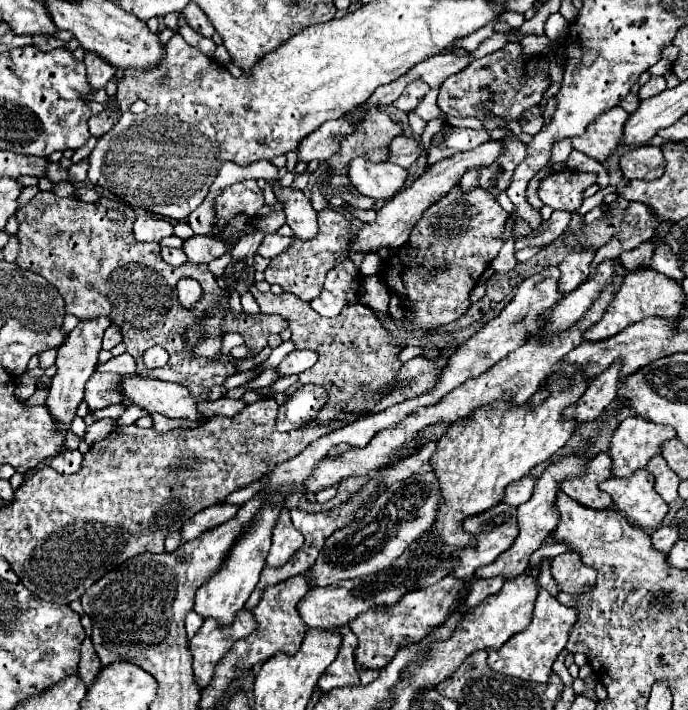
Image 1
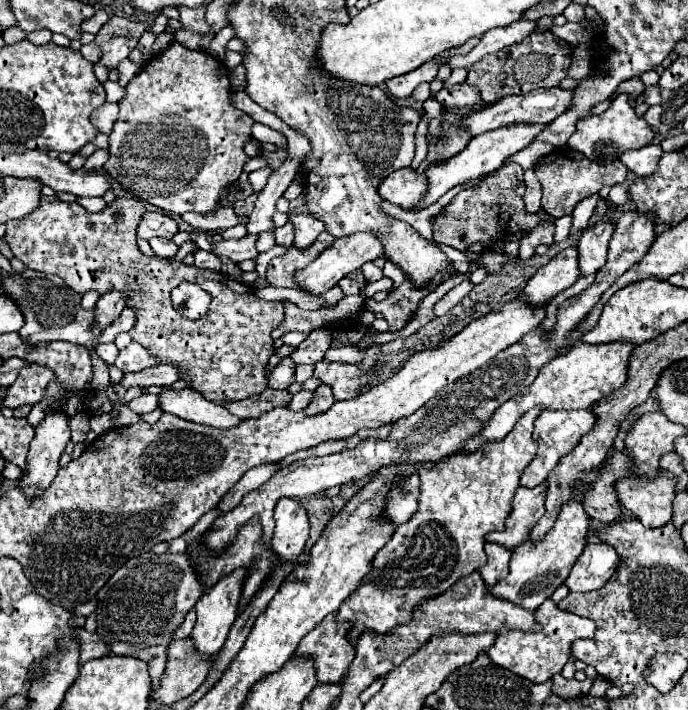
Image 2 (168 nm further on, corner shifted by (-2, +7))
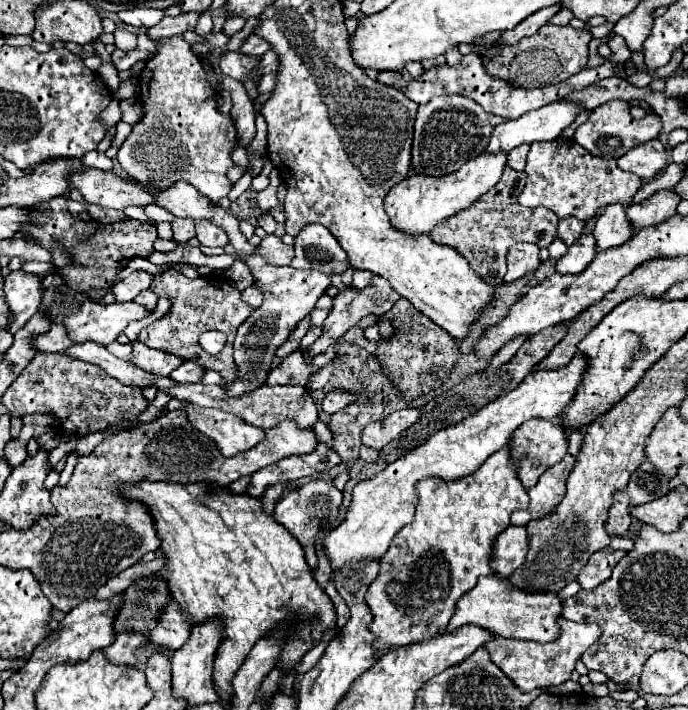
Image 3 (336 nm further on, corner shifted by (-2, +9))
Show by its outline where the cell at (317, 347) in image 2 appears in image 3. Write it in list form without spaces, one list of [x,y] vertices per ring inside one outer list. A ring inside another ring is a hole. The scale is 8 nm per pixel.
[[[373,276],[369,286],[363,288],[363,290],[353,290],[353,288],[345,288],[345,290],[339,290],[337,296],[333,298],[333,310],[329,312],[325,324],[323,324],[323,334],[309,346],[307,352],[303,352],[303,356],[307,360],[315,358],[317,354],[325,352],[331,344],[335,344],[351,326],[355,326],[363,316],[367,314],[377,314],[377,316],[383,316],[387,310],[391,310],[391,306],[399,300],[397,292],[391,288],[391,284],[387,284],[387,280],[383,276]]]

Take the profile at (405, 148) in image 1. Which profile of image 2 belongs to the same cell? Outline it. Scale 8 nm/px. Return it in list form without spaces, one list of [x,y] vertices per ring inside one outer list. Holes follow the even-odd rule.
[[[537,88],[529,94],[521,94],[521,96],[507,96],[499,102],[495,102],[493,106],[487,106],[471,116],[463,118],[463,124],[469,126],[471,134],[483,134],[489,130],[495,130],[499,126],[509,126],[509,124],[549,124],[553,122],[559,114],[563,114],[563,110],[567,110],[567,106],[571,106],[571,94],[573,90],[563,90],[563,88]]]

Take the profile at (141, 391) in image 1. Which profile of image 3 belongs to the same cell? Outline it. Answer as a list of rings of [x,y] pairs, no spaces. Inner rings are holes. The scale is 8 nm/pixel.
[[[197,404],[185,406],[189,422],[201,430],[205,436],[217,442],[217,448],[221,448],[223,456],[239,454],[247,448],[253,448],[263,440],[263,430],[247,424],[245,420],[227,414],[217,408],[201,408]]]

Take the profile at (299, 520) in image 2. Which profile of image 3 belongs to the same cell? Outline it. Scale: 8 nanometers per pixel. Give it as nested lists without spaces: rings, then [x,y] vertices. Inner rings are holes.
[[[313,480],[289,494],[285,494],[277,504],[275,504],[275,512],[273,518],[285,526],[301,544],[301,548],[307,554],[307,562],[311,568],[317,566],[317,556],[315,556],[315,534],[321,530],[321,522],[327,518],[335,518],[339,504],[341,504],[341,492],[333,486],[333,482],[329,480]]]

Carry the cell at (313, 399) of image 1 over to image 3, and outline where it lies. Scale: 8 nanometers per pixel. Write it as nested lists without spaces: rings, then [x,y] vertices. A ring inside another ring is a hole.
[[[331,390],[331,392],[327,392],[325,394],[325,398],[323,398],[323,402],[321,402],[321,408],[323,408],[323,412],[325,414],[335,414],[335,412],[339,412],[341,408],[345,408],[347,404],[351,404],[355,400],[355,396],[353,394],[349,394],[347,390]]]

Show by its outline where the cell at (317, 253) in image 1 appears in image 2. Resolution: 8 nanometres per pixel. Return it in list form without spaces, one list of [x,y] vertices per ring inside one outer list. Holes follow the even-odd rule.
[[[323,232],[317,242],[307,248],[307,250],[297,250],[295,246],[291,246],[287,250],[287,254],[279,256],[279,258],[273,258],[269,268],[267,268],[267,274],[265,274],[265,280],[269,286],[287,286],[287,288],[295,288],[295,278],[293,274],[301,268],[305,268],[309,262],[313,262],[327,246],[333,244],[333,236],[329,232]]]

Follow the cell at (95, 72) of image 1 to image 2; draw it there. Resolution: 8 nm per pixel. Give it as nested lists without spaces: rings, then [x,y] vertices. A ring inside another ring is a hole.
[[[159,14],[153,22],[135,22],[129,18],[113,16],[95,36],[95,42],[103,50],[101,64],[105,64],[109,70],[115,70],[117,64],[129,56],[129,52],[137,46],[143,32],[151,30],[155,36],[165,32],[169,26],[169,18],[165,14]]]

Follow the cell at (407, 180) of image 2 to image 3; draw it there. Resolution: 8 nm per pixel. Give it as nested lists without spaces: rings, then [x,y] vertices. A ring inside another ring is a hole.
[[[497,152],[497,154],[481,154],[475,160],[463,164],[463,168],[459,168],[457,172],[451,172],[447,176],[435,178],[435,176],[413,174],[389,190],[389,194],[385,196],[385,212],[389,214],[395,228],[407,234],[429,234],[437,222],[471,206],[491,186],[495,186],[501,180],[505,164],[507,164],[507,154]]]

